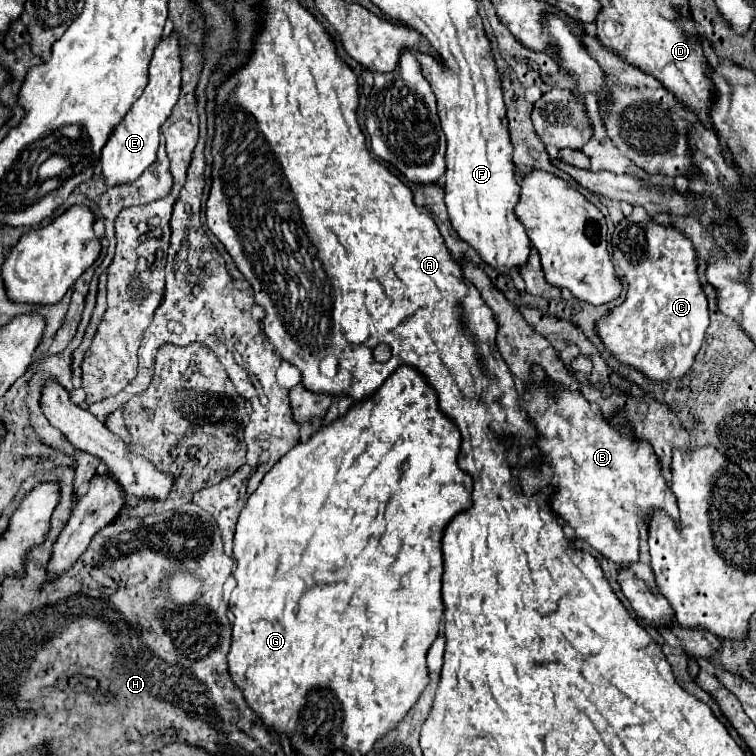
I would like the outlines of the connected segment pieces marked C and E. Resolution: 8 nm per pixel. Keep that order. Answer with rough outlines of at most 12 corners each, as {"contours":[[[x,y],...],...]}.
{"contours":[[[614,229],[628,293],[596,319],[620,365],[682,379],[710,323],[690,239]],[[176,35],[160,41],[150,81],[102,149],[108,187],[154,161],[180,95]]]}

